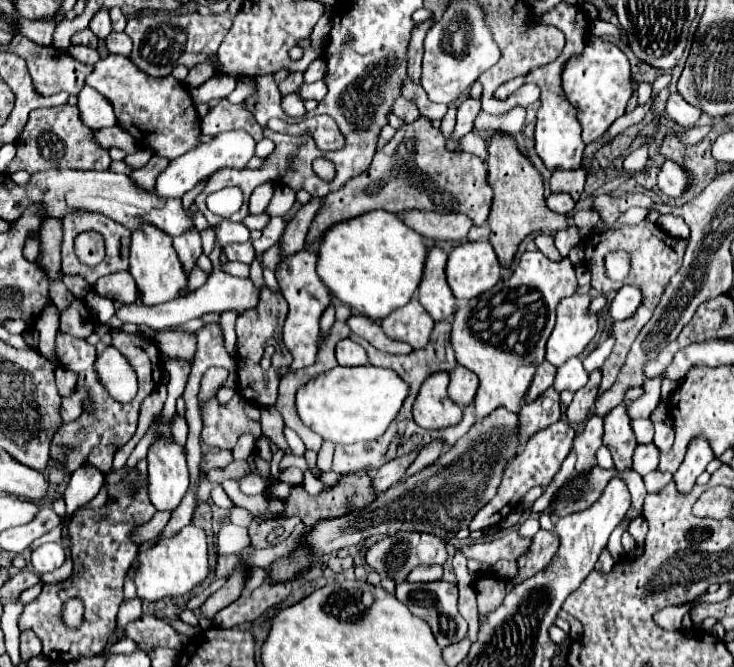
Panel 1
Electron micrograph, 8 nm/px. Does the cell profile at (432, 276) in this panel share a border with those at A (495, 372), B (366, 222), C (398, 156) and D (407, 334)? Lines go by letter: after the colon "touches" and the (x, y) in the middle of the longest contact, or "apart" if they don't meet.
A: touches (455, 311)
B: touches (423, 271)
C: apart
D: touches (425, 309)

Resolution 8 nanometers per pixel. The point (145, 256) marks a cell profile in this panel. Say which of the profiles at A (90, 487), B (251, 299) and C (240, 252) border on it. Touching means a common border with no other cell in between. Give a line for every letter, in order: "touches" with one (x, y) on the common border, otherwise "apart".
A: apart
B: touches (158, 303)
C: apart

